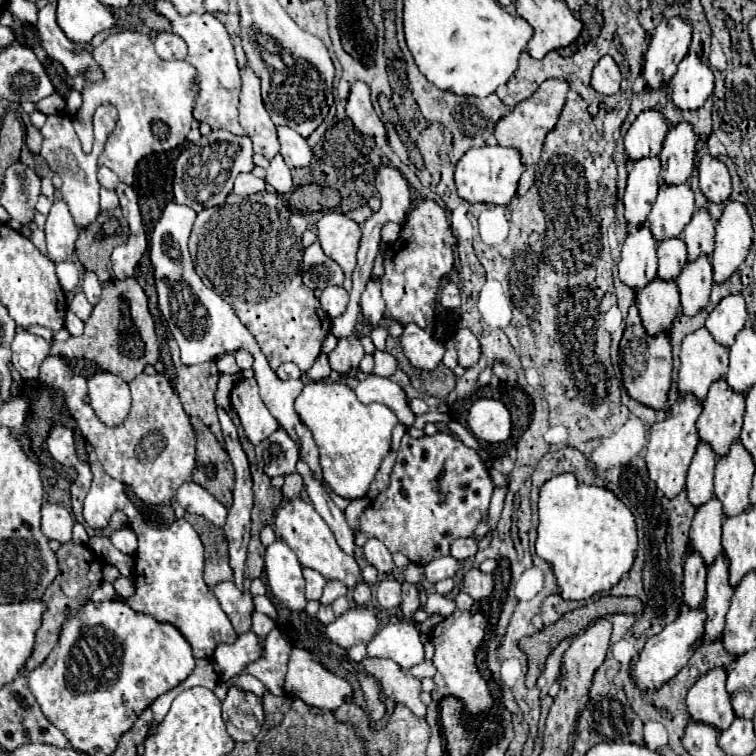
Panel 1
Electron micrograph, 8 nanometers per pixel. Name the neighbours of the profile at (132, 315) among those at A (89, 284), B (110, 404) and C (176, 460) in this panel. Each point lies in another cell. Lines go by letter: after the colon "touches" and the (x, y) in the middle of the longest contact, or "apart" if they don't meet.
A: touches (100, 296)
B: touches (117, 375)
C: touches (56, 356)

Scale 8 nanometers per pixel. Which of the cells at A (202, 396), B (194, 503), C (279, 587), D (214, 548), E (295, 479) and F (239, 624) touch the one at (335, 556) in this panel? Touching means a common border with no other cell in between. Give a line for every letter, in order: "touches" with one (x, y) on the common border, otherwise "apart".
A: apart
B: apart
C: touches (292, 550)
D: apart
E: touches (293, 497)
F: apart

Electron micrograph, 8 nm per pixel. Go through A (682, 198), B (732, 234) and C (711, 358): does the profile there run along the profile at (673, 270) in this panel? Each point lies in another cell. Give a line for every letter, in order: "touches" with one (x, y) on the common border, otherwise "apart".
A: touches (669, 237)
B: apart
C: apart

